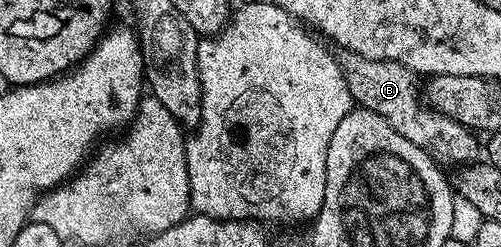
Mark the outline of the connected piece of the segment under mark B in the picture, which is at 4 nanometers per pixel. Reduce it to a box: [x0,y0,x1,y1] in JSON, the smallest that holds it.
[340,53,477,165]

